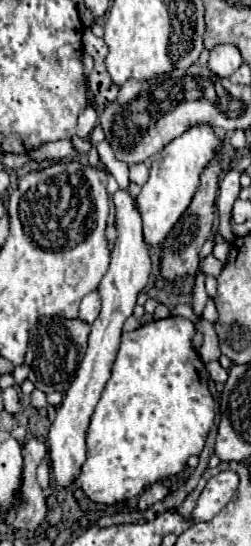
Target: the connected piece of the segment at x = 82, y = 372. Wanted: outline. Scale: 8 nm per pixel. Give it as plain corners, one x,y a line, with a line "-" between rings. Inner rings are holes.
126,189
116,191
114,195
114,205
116,205
116,241
112,247
112,261
108,267
108,273
104,275
98,293
102,297
102,311
98,319
92,323
92,333
88,337
88,351
86,357
82,359
76,379
72,381
70,389
64,393
64,401
56,413
56,419
48,431
48,453
52,461
52,475
58,487
66,489
68,485
74,483
76,475
80,473
84,461
86,461
86,429
92,417
92,411
96,403
100,401
100,393
104,389
104,383
108,381
114,357
116,357
116,347
120,345
120,335
122,335
122,325
124,321
132,315
132,309
136,305
138,293
146,287
148,275
150,275
150,255
148,255
148,245
144,243
142,235
142,219
140,211
136,207
134,197

